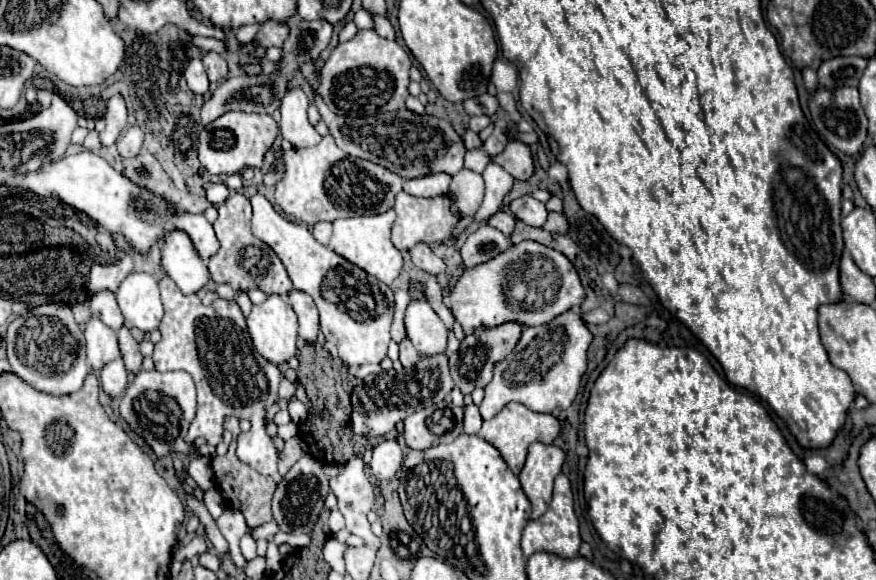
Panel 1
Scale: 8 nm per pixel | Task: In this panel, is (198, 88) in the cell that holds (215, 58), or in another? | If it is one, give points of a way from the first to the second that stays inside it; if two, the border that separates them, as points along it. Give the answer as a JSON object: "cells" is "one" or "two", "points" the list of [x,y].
{"cells":"two","points":[[202,59],[203,65],[205,66],[205,71],[207,72],[210,84],[212,86]]}

